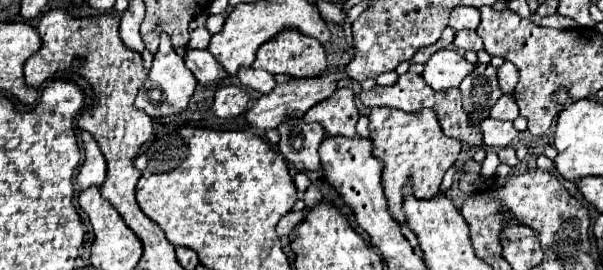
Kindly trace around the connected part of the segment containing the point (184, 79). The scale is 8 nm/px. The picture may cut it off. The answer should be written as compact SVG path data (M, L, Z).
M162 33L160 47L154 53L154 61L152 61L148 79L136 95L136 101L134 101L136 107L142 109L144 113L148 113L150 117L166 117L172 113L180 113L186 109L186 105L194 93L194 87L196 87L196 77L186 69L182 57L170 45L170 37L166 33Z

